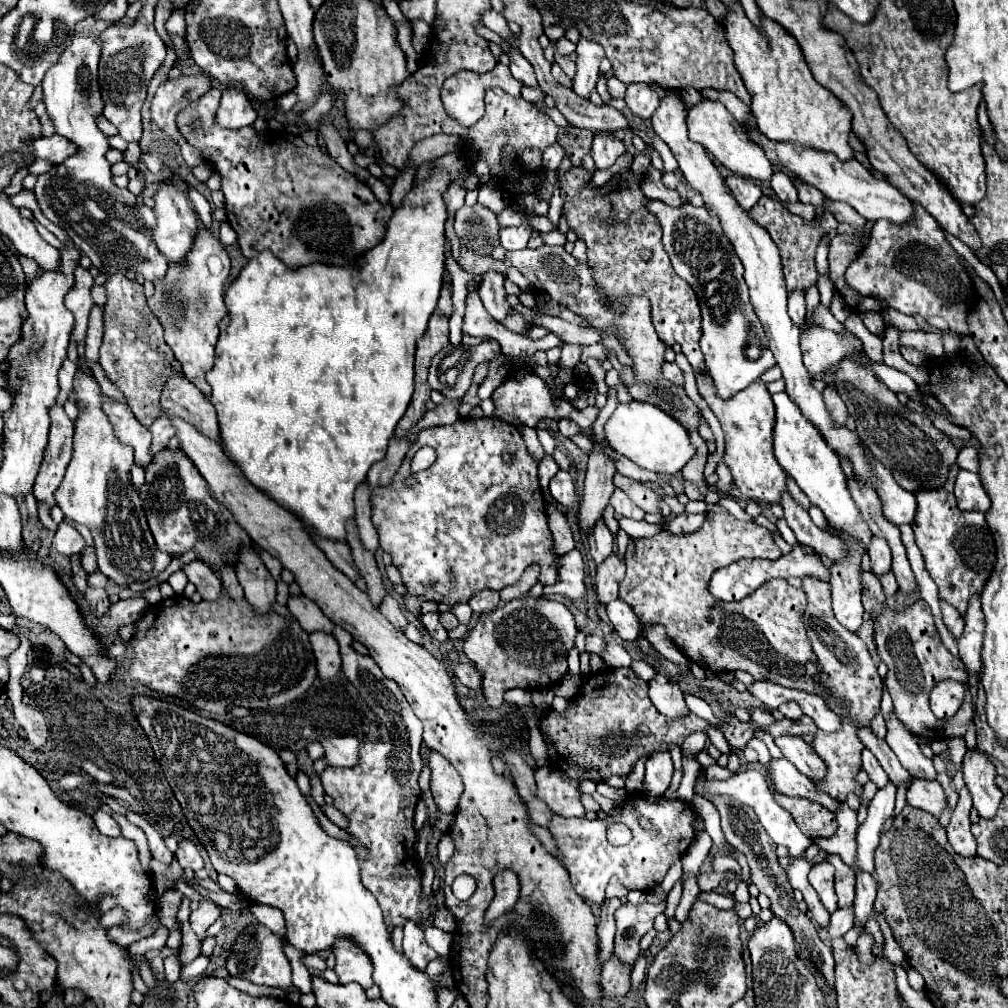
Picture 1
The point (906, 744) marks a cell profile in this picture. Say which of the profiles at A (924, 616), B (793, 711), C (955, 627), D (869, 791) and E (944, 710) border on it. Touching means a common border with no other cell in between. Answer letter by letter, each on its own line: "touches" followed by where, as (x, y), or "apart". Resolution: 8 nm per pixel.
A: touches (904, 725)
B: apart
C: apart
D: apart
E: apart

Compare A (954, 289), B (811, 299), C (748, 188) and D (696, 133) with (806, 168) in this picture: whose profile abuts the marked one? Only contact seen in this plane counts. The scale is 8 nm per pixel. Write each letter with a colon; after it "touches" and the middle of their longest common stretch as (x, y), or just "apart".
A: touches (897, 223)
B: apart
C: apart
D: touches (759, 147)

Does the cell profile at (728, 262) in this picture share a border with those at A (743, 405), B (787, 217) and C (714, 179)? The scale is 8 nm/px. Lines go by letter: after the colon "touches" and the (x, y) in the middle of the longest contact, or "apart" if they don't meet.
A: touches (716, 391)
B: apart
C: touches (744, 280)

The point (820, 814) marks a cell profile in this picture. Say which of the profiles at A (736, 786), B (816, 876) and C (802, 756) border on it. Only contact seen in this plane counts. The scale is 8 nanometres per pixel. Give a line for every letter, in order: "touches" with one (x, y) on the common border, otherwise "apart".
A: touches (791, 817)
B: apart
C: apart

